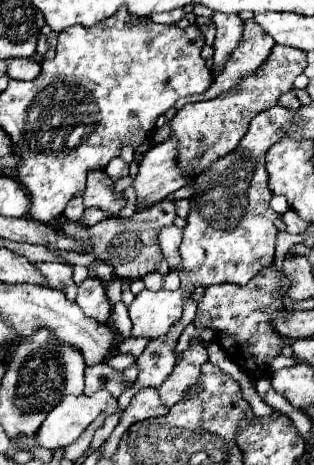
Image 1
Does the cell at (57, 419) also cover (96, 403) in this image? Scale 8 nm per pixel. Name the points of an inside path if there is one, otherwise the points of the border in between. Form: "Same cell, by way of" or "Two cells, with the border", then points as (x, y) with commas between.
Same cell, by way of (76, 412)

